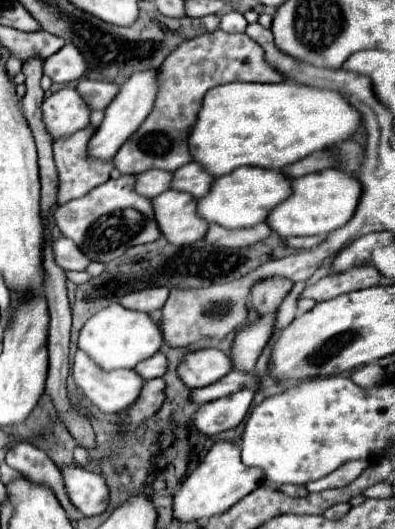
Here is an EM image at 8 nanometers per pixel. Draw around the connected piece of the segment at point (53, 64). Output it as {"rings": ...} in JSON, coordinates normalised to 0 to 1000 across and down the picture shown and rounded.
{"rings":[[[167,83],[157,95],[111,113],[111,140],[142,159],[197,151],[218,136],[218,129],[223,121],[182,83]]]}

